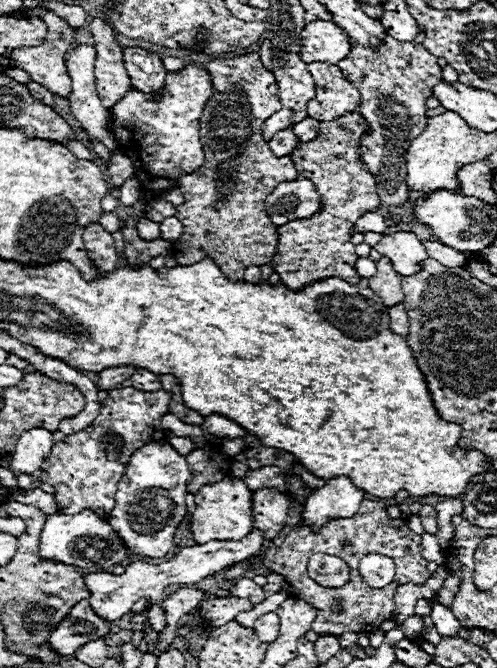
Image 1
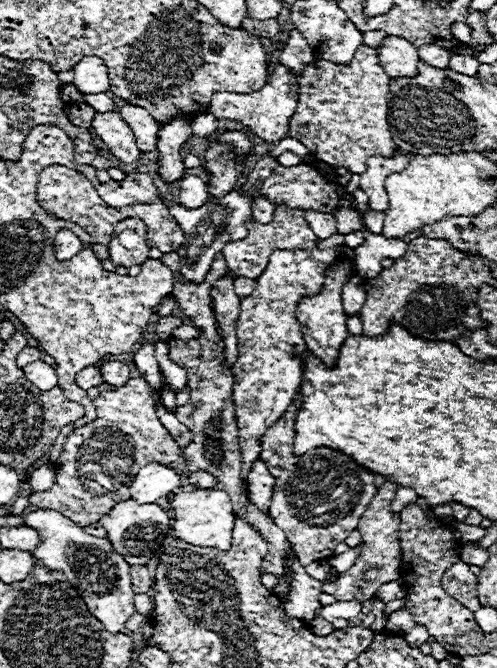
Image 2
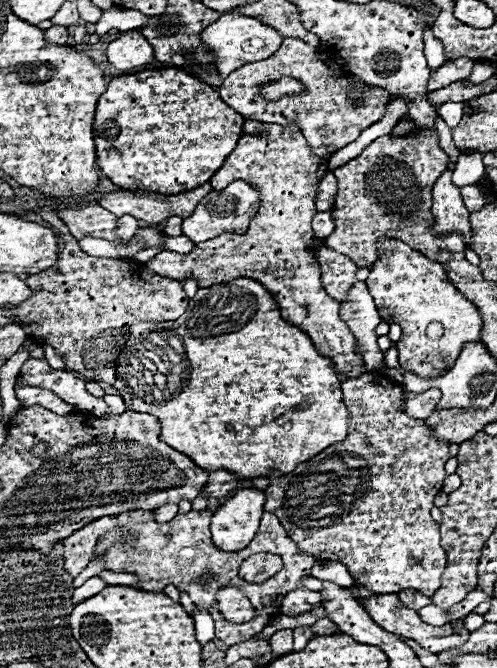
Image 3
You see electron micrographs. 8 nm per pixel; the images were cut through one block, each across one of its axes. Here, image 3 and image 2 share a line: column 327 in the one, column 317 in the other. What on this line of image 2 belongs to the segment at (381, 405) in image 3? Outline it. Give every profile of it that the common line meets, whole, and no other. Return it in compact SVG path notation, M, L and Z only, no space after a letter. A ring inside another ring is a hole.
M298 394L294 404L288 406L288 412L284 412L284 416L272 428L268 428L268 432L264 432L260 438L260 458L276 478L270 500L270 518L284 530L288 542L300 552L300 564L308 566L314 560L332 556L332 550L358 528L358 520L378 488L374 486L374 474L360 468L342 452L314 448L304 456L292 454L294 416L300 404L302 400Z

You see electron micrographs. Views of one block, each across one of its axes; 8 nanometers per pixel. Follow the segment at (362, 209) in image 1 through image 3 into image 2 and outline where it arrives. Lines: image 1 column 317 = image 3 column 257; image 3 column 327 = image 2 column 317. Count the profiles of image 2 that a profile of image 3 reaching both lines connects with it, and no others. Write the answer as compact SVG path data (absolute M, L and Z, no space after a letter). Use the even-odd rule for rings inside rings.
M338 256L324 272L324 286L316 296L302 296L298 302L296 318L302 324L304 342L310 352L314 352L316 358L320 358L326 366L332 366L338 358L338 350L342 342L348 336L346 328L346 312L342 306L342 286L354 276L354 262L346 256Z

